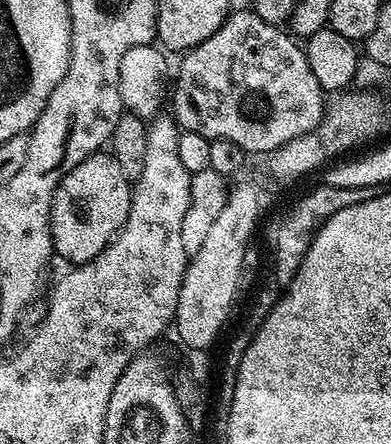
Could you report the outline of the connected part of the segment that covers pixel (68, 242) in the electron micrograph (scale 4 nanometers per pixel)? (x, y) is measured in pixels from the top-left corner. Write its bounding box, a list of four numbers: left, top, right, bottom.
[52,151,132,265]

